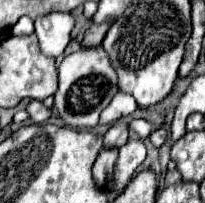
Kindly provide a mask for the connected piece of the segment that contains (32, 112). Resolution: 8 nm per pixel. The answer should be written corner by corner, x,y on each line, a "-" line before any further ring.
31,100
31,102
29,102
27,112
29,112
31,122
35,122
35,124
47,122
47,118
49,118
49,114
51,114
51,110
47,110
47,108
45,108
41,102
37,102
37,100

